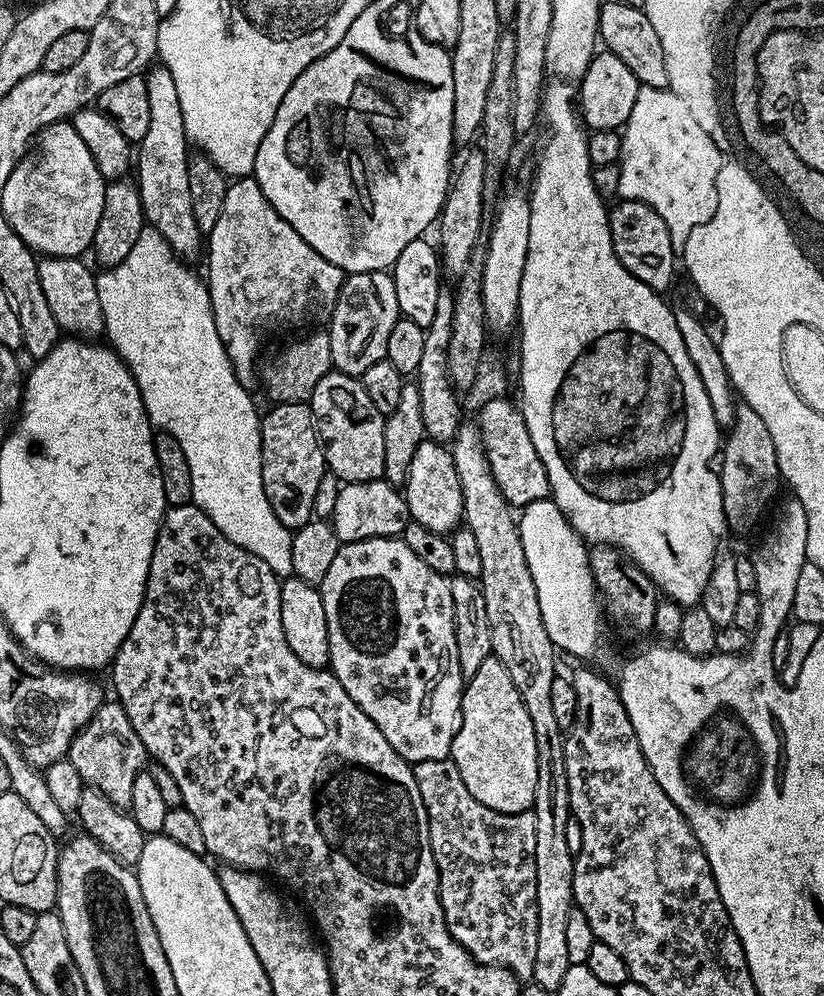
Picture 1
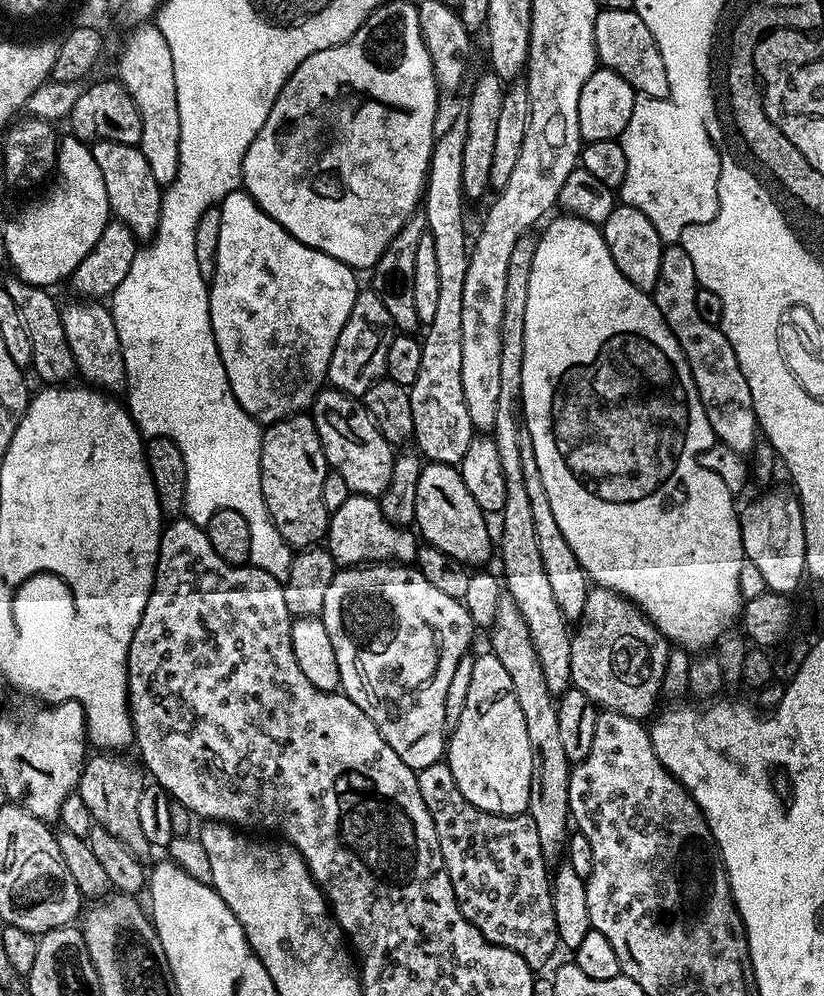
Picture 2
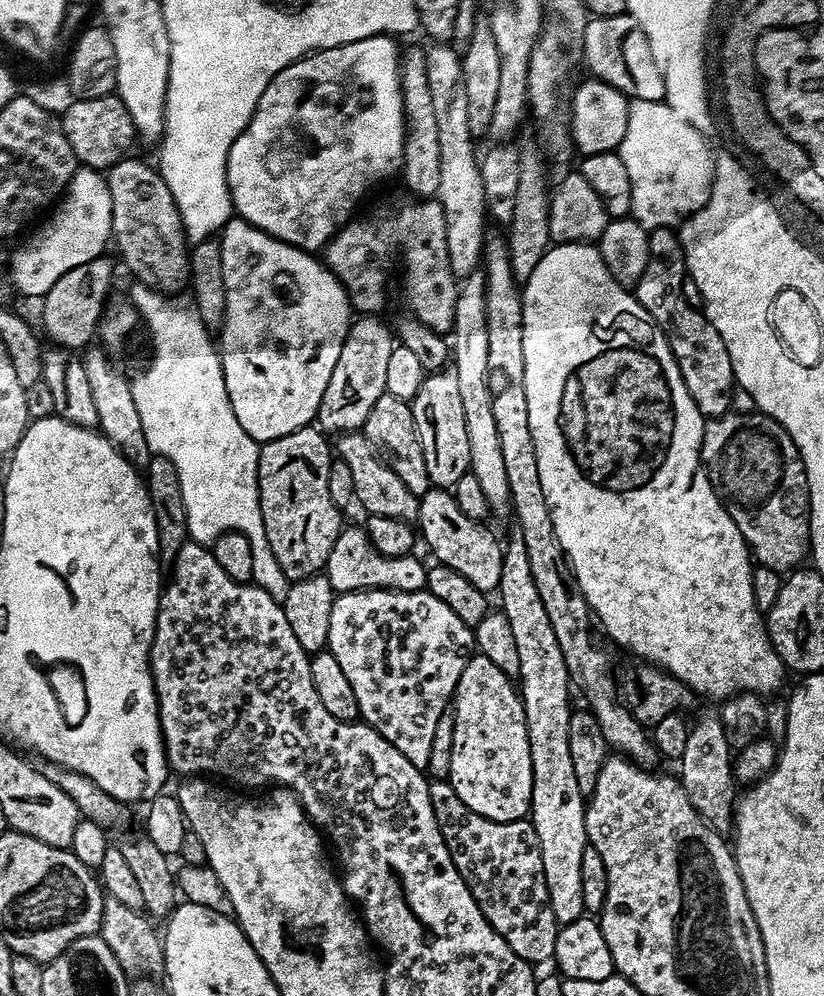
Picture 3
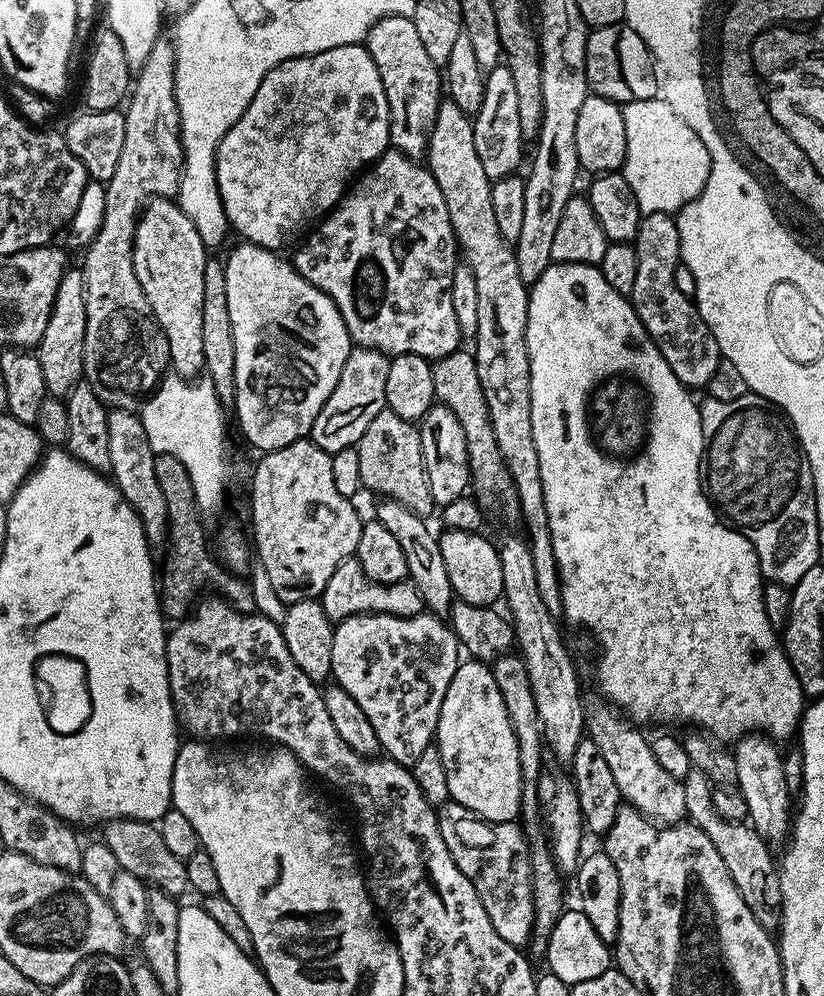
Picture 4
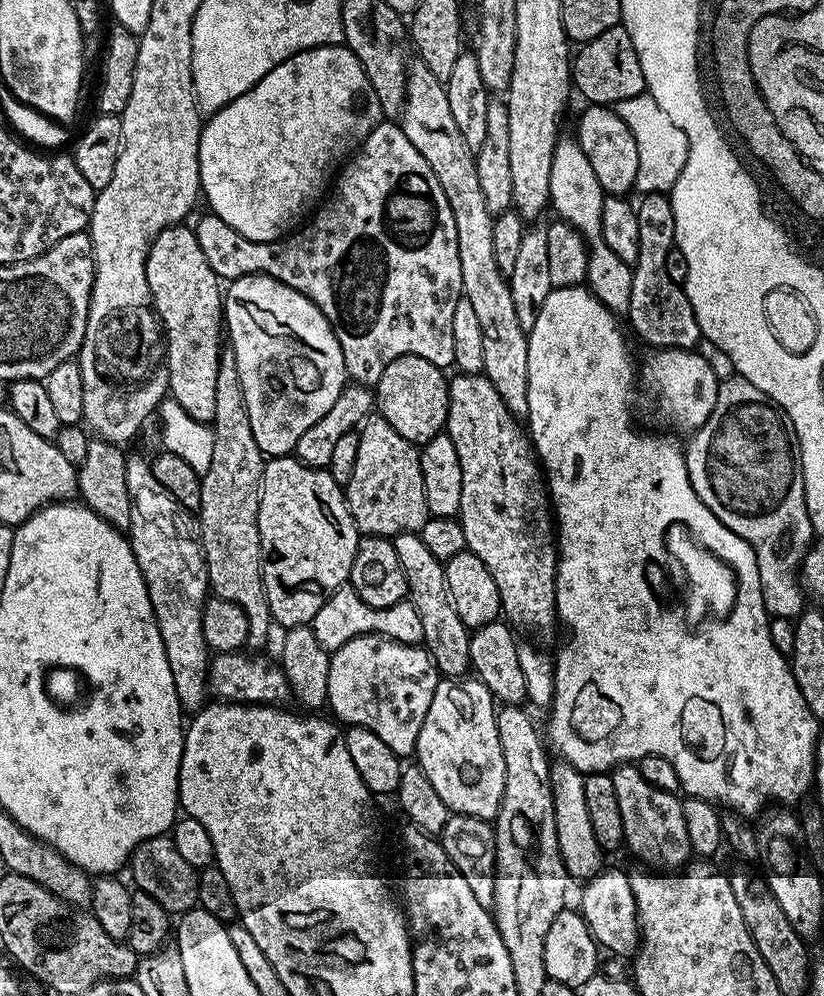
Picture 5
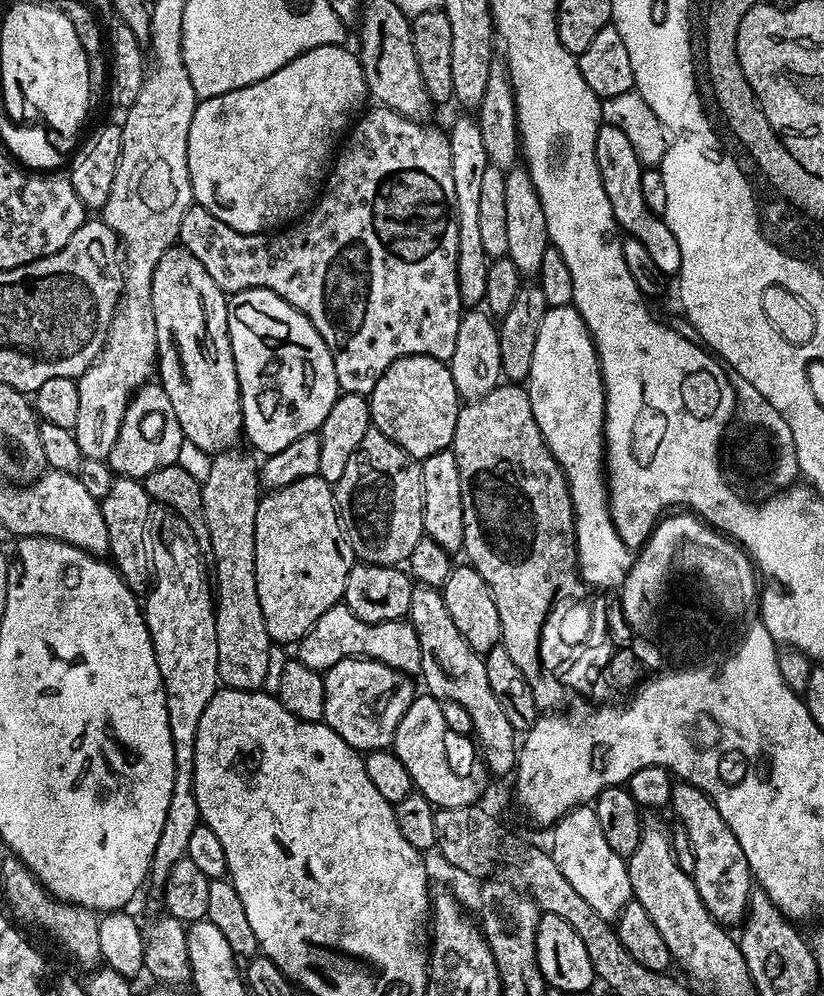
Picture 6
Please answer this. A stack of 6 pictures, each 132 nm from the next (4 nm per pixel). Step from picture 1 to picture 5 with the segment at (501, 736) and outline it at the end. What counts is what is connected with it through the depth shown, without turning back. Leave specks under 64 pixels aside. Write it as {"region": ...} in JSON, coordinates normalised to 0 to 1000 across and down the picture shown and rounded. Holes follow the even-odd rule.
{"region":[[[535,681],[532,685],[522,713],[517,713],[517,725],[512,725],[512,733],[507,733],[502,763],[540,805],[545,816],[579,819],[597,825],[609,809],[609,793],[614,789],[614,761],[609,757],[609,745],[604,745],[604,707],[584,683],[568,682],[559,685],[553,681]]]}

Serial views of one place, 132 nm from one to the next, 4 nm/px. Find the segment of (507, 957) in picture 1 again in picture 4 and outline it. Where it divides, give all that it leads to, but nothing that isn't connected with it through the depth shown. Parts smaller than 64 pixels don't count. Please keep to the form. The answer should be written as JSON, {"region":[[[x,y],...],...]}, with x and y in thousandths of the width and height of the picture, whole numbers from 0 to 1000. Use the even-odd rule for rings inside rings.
{"region":[[[542,805],[532,811],[529,824],[536,833],[536,845],[546,853],[546,861],[570,882],[590,922],[604,934],[604,942],[635,953],[646,943],[648,906],[646,905],[646,856],[641,853],[641,840],[630,826],[615,823],[601,827],[586,823],[566,809]]]}

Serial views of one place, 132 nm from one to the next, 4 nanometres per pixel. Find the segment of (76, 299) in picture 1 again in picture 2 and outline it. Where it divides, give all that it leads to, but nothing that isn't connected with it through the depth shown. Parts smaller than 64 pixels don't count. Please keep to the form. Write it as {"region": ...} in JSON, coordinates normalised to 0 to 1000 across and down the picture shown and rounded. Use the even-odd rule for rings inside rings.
{"region":[[[107,299],[93,300],[93,305],[78,305],[73,311],[75,331],[80,331],[80,344],[85,346],[85,355],[90,355],[92,372],[108,382],[110,389],[125,392],[132,396],[152,393],[155,381],[153,380],[153,363],[148,359],[148,343],[143,343],[143,327],[138,327],[138,319],[132,310],[126,310],[121,303],[113,303]]]}

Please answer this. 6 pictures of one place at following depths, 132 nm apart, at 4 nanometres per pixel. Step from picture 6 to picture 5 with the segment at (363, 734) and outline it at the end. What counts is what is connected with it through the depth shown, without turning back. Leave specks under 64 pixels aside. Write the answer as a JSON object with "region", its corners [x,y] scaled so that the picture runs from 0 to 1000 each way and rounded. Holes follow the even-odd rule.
{"region":[[[436,639],[425,645],[420,645],[420,649],[415,649],[410,654],[402,656],[402,660],[400,689],[398,690],[397,706],[397,710],[399,712],[403,711],[404,717],[402,716],[402,718],[407,720],[414,728],[454,733],[454,737],[459,737],[459,741],[464,741],[464,745],[468,745],[468,749],[473,749],[473,753],[478,753],[481,759],[487,761],[499,760],[505,753],[507,733],[512,733],[512,725],[517,725],[517,713],[522,713],[522,705],[527,702],[527,693],[536,681],[518,651],[510,647],[489,647],[482,643],[475,643],[472,639]]]}

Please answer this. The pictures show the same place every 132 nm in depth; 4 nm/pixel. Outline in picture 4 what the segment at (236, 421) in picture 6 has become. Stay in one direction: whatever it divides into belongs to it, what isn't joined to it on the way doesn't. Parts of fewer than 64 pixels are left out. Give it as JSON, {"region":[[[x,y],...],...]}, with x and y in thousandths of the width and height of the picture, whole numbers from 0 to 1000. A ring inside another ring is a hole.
{"region":[[[186,199],[176,204],[160,240],[163,275],[167,275],[167,283],[199,333],[208,372],[223,380],[233,380],[249,372],[245,359],[245,271],[250,269],[252,260],[254,254],[245,239],[240,239],[240,231],[235,231],[235,223],[226,219],[212,200]]]}

